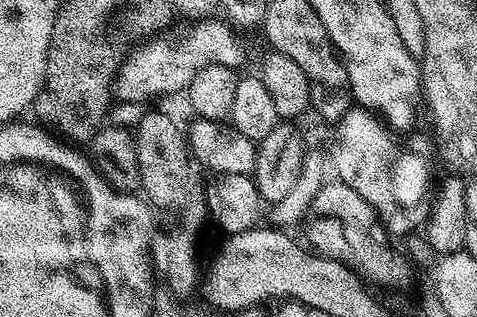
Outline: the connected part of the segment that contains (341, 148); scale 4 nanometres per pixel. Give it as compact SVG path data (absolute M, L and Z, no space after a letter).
M352 107L337 123L331 144L331 162L338 181L354 188L374 211L383 210L383 206L393 204L395 165L392 156L395 153L393 142L385 130L385 125L372 111L362 107Z

